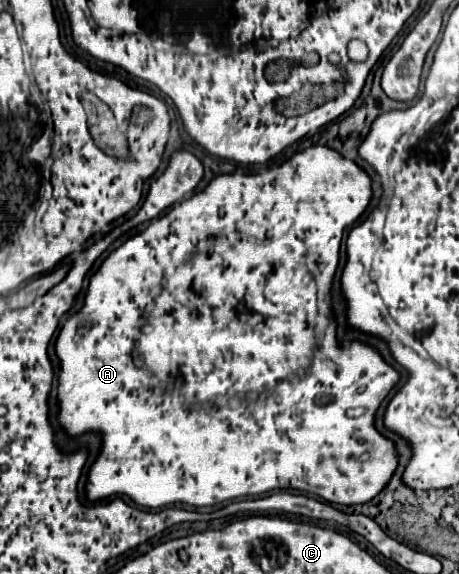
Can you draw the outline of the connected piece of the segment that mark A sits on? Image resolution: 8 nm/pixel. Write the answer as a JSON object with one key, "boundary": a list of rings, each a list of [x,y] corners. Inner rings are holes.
{"boundary":[[[308,147],[300,153],[292,154],[282,165],[264,166],[257,173],[218,175],[204,191],[182,201],[164,217],[150,221],[142,233],[130,237],[122,247],[108,255],[102,267],[90,277],[84,307],[68,317],[56,341],[56,353],[60,359],[58,419],[68,435],[100,431],[104,437],[102,451],[88,473],[86,495],[90,501],[106,499],[110,495],[128,495],[134,503],[150,509],[178,503],[208,507],[238,497],[262,495],[274,489],[296,489],[314,493],[330,503],[356,505],[370,501],[386,487],[388,479],[396,471],[398,459],[394,443],[374,429],[374,413],[388,391],[398,383],[400,375],[386,361],[382,361],[376,349],[368,345],[354,341],[340,349],[336,343],[335,322],[317,339],[317,347],[314,347],[316,343],[312,331],[318,311],[316,277],[330,277],[332,281],[338,266],[342,231],[364,213],[370,197],[370,177],[354,161],[344,159],[328,147]],[[330,251],[334,251],[334,259],[328,257]],[[142,371],[156,377],[156,381],[152,381],[150,385],[142,385]]]}

